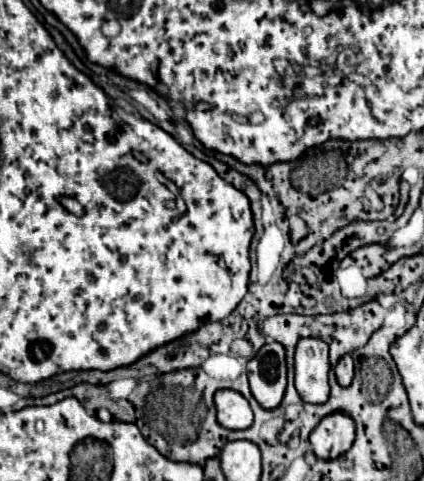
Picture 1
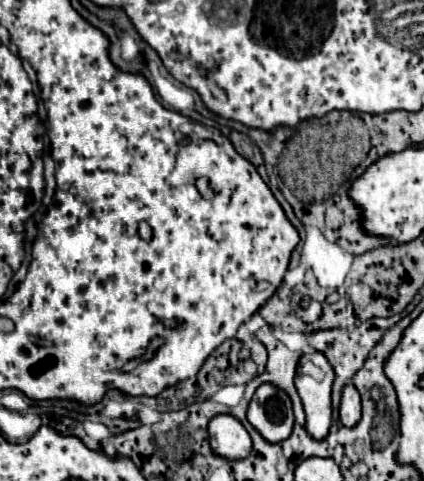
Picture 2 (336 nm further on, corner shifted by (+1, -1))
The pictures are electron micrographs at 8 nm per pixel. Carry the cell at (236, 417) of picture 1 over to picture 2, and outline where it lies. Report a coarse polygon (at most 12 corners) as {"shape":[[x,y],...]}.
{"shape":[[232,415],[208,425],[216,455],[236,461],[252,451],[248,431]]}

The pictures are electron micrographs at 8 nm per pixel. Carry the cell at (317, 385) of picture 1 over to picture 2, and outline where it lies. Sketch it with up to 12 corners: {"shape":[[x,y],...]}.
{"shape":[[322,353],[300,359],[294,383],[306,431],[324,439],[332,425],[334,371]]}

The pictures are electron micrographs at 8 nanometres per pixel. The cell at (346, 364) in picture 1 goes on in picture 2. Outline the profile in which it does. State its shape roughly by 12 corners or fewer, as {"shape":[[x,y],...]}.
{"shape":[[354,385],[344,387],[340,423],[360,421],[360,395]]}

